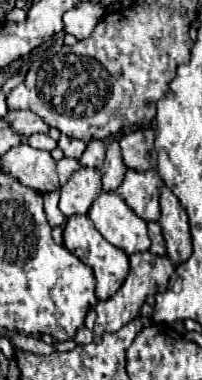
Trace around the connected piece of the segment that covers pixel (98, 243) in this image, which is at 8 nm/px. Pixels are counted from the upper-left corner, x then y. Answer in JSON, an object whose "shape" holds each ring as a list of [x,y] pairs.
{"shape":[[[87,215],[69,217],[69,219],[67,219],[67,225],[65,225],[65,229],[63,229],[63,239],[65,239],[65,247],[67,247],[77,259],[81,259],[85,265],[89,265],[89,267],[93,269],[93,275],[95,275],[95,279],[97,279],[97,291],[95,291],[97,299],[99,299],[99,301],[105,301],[105,299],[113,297],[113,295],[119,291],[121,283],[125,281],[125,277],[127,277],[127,273],[129,273],[129,257],[127,257],[121,249],[117,249],[117,247],[113,247],[109,241],[105,241],[103,235],[95,229],[93,221],[91,221]]]}

